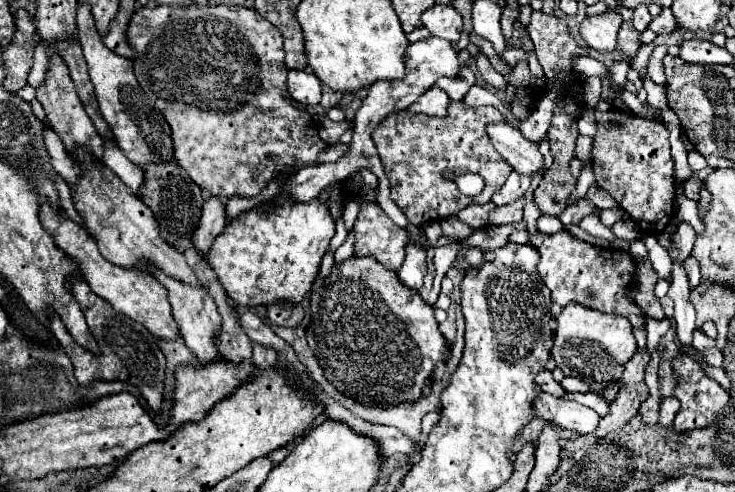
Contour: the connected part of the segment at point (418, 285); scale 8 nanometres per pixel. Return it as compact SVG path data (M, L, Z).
M410 243L408 251L406 251L406 261L402 265L402 269L398 269L398 279L404 287L420 291L422 289L422 281L426 277L426 253L424 249L418 249L414 243Z

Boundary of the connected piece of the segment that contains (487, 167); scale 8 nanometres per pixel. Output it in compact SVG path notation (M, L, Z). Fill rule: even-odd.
M450 101L446 117L412 115L398 111L388 115L374 129L372 141L390 179L390 197L406 213L410 223L424 226L438 217L446 219L456 215L468 203L488 203L494 191L504 185L512 165L502 161L500 153L494 149L494 145L490 145L490 137L486 133L488 123L498 121L504 121L504 117L496 107L468 107L464 101ZM446 171L454 175L478 173L486 181L486 187L480 195L466 197L464 193L460 193L454 179L444 177Z

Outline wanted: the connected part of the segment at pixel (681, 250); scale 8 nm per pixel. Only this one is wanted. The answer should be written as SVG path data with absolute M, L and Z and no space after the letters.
M680 223L680 225L678 225L678 231L676 231L674 243L676 243L676 247L678 247L678 257L680 257L682 261L690 255L692 247L694 247L694 241L696 241L696 231L694 231L694 227L688 225L688 223Z

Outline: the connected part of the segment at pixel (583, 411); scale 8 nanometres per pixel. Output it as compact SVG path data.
M542 393L542 397L538 397L538 401L534 401L534 409L536 409L538 417L542 417L546 421L550 419L562 429L570 429L574 433L574 437L596 431L600 419L602 419L590 407L584 407L576 401L552 397L548 393Z

